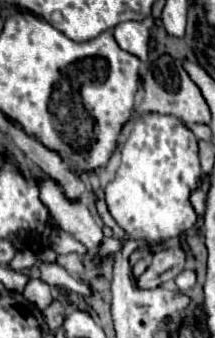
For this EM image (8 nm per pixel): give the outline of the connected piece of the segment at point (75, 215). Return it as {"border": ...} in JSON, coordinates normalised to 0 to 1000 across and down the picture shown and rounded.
{"border":[[[205,527],[205,544],[186,556],[186,586],[223,609],[251,657],[316,692],[335,692],[353,710],[372,710],[419,746],[447,746],[474,722],[474,675],[419,633],[419,621],[381,598],[316,598],[298,586],[298,568],[279,550],[260,550],[242,533]]]}

